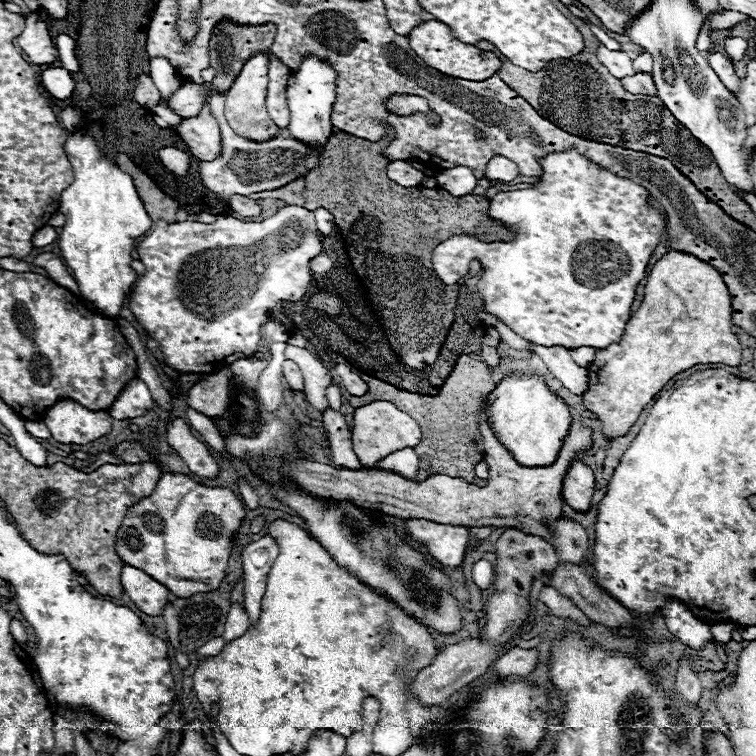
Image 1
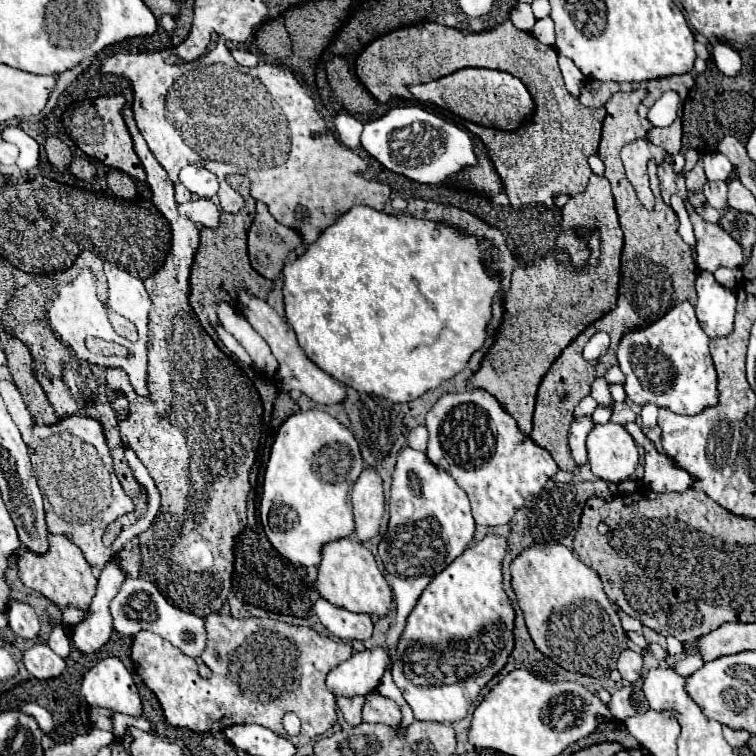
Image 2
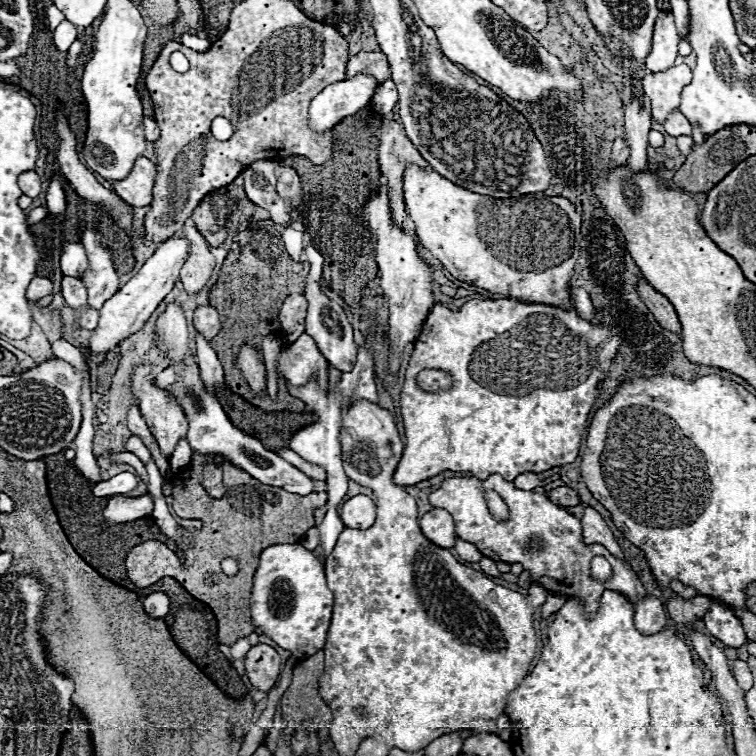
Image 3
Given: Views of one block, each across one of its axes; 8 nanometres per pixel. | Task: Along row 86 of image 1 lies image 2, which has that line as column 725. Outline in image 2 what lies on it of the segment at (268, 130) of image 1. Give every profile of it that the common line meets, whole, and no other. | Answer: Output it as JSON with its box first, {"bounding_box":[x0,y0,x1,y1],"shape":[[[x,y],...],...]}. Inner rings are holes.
{"bounding_box":[686,200,744,272],"shape":[[[686,200],[686,208],[696,232],[696,262],[702,270],[714,272],[720,266],[742,268],[744,266],[744,248],[720,226],[710,224],[694,212]]]}

